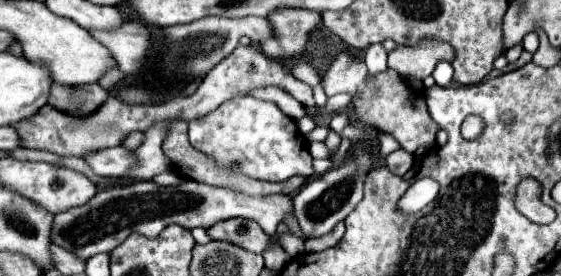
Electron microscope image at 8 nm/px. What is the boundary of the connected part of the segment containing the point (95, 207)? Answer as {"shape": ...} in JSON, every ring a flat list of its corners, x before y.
{"shape":[[185,180,181,186,159,186,155,182,133,182,123,188,99,190,85,206,57,212,51,224,51,242,87,260,99,252,111,252,131,232,157,236,165,226,179,224,185,228,209,228,227,218,255,220,265,234,275,234,285,214,293,212,291,196,249,196,225,186,209,186,195,180]]}

